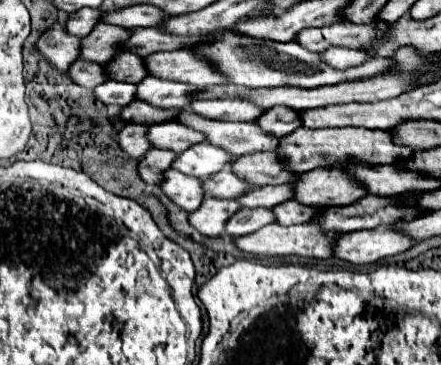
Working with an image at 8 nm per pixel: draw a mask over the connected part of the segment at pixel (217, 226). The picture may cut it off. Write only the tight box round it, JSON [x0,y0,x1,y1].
[190,197,242,237]

